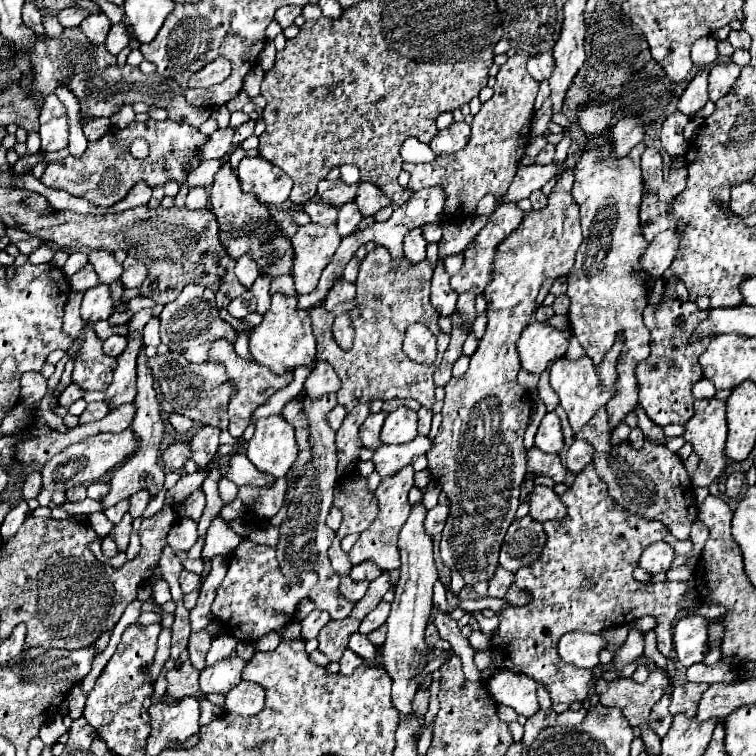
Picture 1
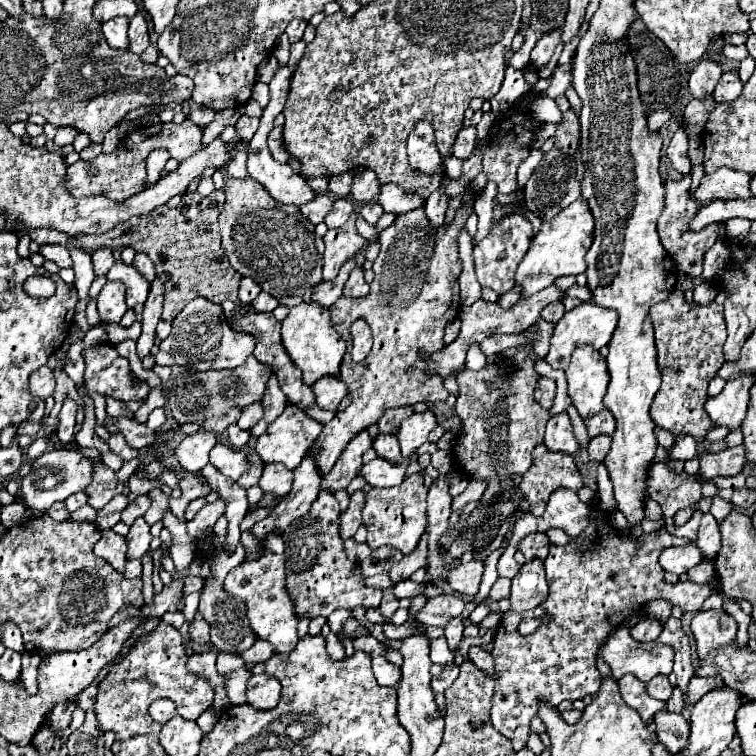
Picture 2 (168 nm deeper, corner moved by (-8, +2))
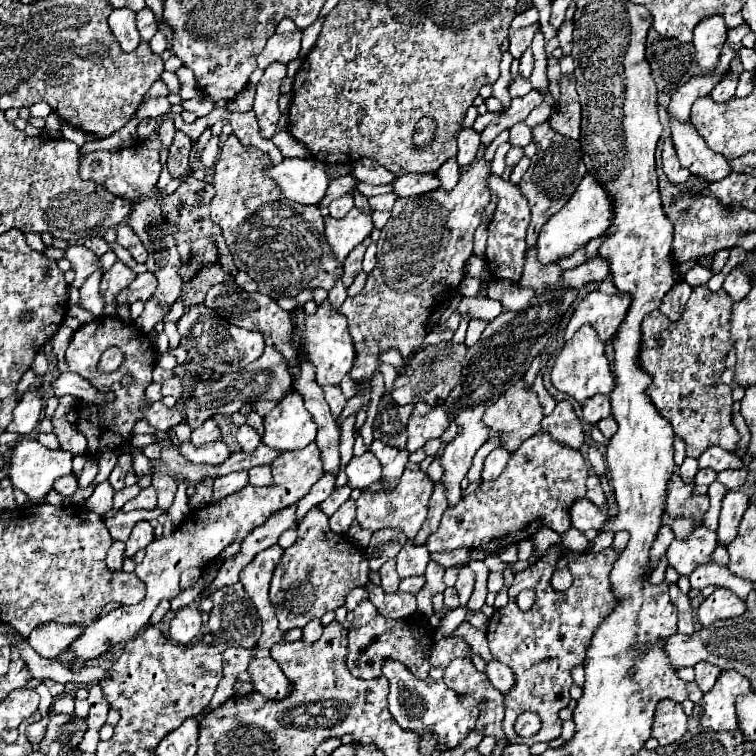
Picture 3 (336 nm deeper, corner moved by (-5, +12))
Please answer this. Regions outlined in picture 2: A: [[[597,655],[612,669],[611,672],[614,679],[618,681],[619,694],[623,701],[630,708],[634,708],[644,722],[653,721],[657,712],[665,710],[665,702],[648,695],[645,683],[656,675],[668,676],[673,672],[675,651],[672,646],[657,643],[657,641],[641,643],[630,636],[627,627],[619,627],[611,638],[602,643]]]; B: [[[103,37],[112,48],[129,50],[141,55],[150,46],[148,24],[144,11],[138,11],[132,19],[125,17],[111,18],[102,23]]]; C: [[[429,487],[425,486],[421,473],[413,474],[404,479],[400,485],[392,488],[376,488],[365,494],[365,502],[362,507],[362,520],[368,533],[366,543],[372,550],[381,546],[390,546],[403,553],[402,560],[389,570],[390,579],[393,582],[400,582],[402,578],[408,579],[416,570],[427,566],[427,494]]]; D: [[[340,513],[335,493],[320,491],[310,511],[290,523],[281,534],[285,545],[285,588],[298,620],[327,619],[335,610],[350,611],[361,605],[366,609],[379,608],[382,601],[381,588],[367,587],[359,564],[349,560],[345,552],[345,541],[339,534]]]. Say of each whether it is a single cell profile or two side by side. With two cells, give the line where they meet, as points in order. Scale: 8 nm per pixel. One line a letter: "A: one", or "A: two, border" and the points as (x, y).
A: two, border (618, 680), (622, 675), (629, 673), (645, 682)
B: two, border (130, 19), (127, 27), (129, 49)
C: two, border (425, 531), (413, 550), (403, 555)
D: one

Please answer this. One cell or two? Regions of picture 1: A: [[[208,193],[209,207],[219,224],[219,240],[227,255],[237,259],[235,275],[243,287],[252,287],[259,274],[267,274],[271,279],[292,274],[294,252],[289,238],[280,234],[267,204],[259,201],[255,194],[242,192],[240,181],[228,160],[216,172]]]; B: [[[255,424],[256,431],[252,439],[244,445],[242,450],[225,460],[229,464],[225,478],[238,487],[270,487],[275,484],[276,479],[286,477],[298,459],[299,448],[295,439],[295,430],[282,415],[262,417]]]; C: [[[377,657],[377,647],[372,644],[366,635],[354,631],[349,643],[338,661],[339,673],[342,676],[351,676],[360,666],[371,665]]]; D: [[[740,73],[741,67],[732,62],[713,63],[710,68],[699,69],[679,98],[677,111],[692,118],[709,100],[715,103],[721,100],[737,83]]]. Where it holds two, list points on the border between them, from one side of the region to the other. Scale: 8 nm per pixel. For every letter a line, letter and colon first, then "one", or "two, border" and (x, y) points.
A: two, border (237, 259), (242, 254), (248, 253), (259, 273)
B: two, border (243, 448), (245, 456), (260, 471), (269, 473), (277, 478)
C: two, border (347, 647), (355, 651), (366, 663)
D: two, border (709, 68), (706, 86), (709, 99)

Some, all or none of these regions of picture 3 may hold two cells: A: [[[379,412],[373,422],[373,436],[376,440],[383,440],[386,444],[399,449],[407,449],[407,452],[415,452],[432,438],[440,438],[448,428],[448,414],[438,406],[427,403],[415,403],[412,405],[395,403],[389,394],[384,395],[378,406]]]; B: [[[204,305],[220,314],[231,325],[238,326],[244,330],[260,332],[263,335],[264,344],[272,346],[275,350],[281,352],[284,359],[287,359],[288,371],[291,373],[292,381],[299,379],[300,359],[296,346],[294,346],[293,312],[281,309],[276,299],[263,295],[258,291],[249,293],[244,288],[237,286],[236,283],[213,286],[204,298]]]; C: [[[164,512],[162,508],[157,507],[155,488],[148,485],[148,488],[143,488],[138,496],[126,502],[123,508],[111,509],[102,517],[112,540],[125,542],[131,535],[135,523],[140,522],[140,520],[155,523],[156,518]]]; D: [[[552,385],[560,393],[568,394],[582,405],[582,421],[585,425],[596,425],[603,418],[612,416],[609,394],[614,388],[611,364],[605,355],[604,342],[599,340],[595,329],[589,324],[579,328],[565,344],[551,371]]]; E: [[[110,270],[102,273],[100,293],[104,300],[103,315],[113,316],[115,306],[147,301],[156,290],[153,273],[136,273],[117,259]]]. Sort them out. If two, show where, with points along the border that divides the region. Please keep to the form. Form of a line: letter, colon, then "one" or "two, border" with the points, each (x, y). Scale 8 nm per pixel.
A: two, border (414, 405), (406, 421), (407, 437), (405, 448)
B: one
C: two, border (156, 507), (152, 509), (136, 508), (129, 511), (120, 509)
D: two, border (607, 395), (592, 395), (582, 405)
E: two, border (136, 273), (134, 278), (114, 299), (115, 305)

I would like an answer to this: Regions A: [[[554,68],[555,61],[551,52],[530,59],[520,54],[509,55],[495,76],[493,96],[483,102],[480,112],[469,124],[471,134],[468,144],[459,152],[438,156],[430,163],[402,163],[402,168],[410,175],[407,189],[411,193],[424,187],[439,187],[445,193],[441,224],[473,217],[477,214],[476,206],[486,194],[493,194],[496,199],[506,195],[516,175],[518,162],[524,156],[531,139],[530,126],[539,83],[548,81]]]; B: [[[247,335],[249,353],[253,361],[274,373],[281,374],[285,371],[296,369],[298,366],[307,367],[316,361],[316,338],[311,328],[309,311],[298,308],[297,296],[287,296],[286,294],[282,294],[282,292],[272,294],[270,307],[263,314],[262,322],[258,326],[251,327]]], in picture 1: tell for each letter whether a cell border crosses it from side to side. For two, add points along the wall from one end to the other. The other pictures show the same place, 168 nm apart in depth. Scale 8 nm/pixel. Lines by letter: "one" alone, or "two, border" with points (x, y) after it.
A: two, border (527, 59), (526, 70), (539, 82)
B: one

